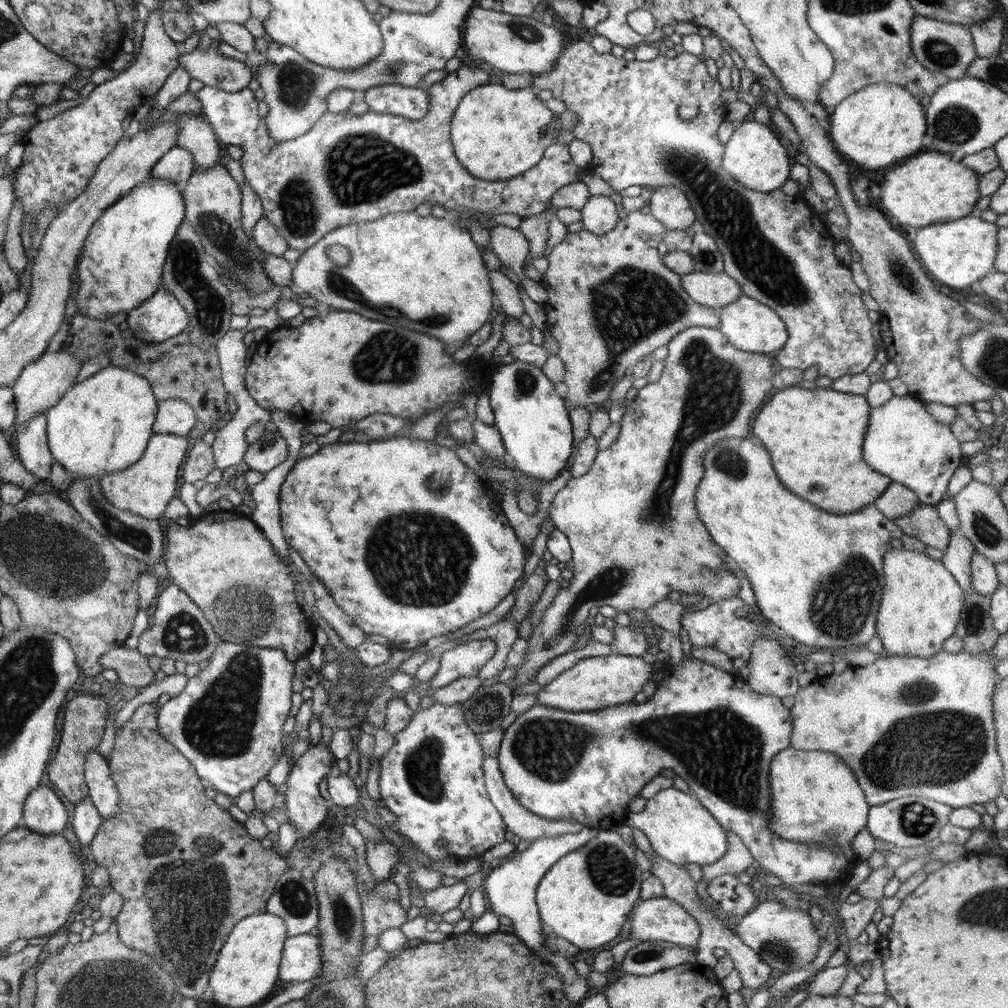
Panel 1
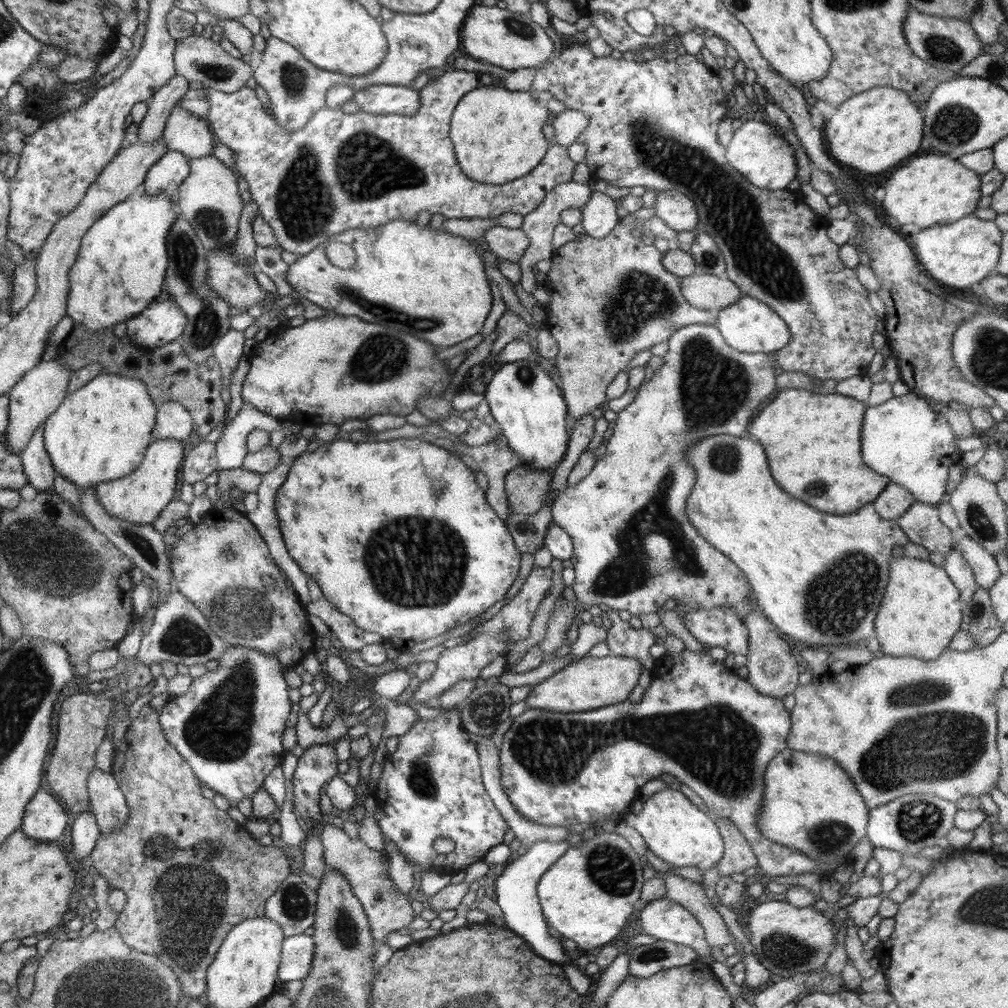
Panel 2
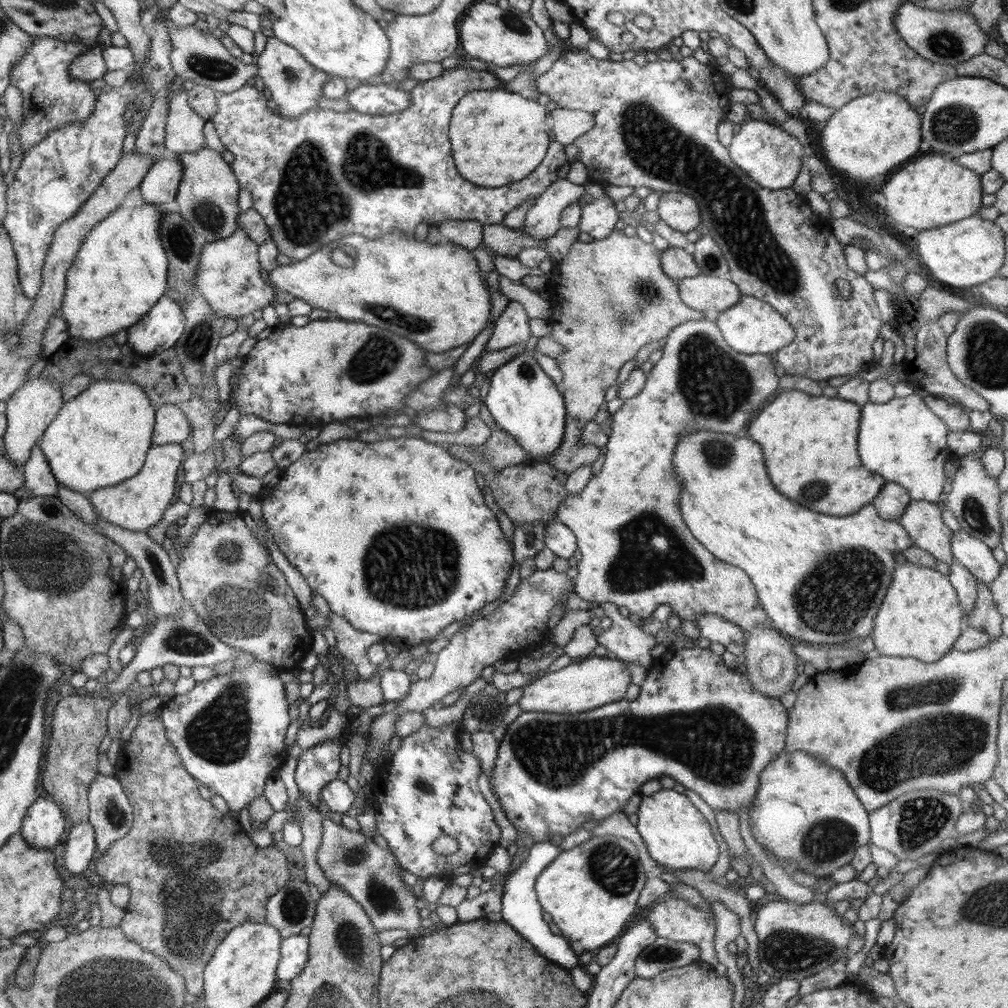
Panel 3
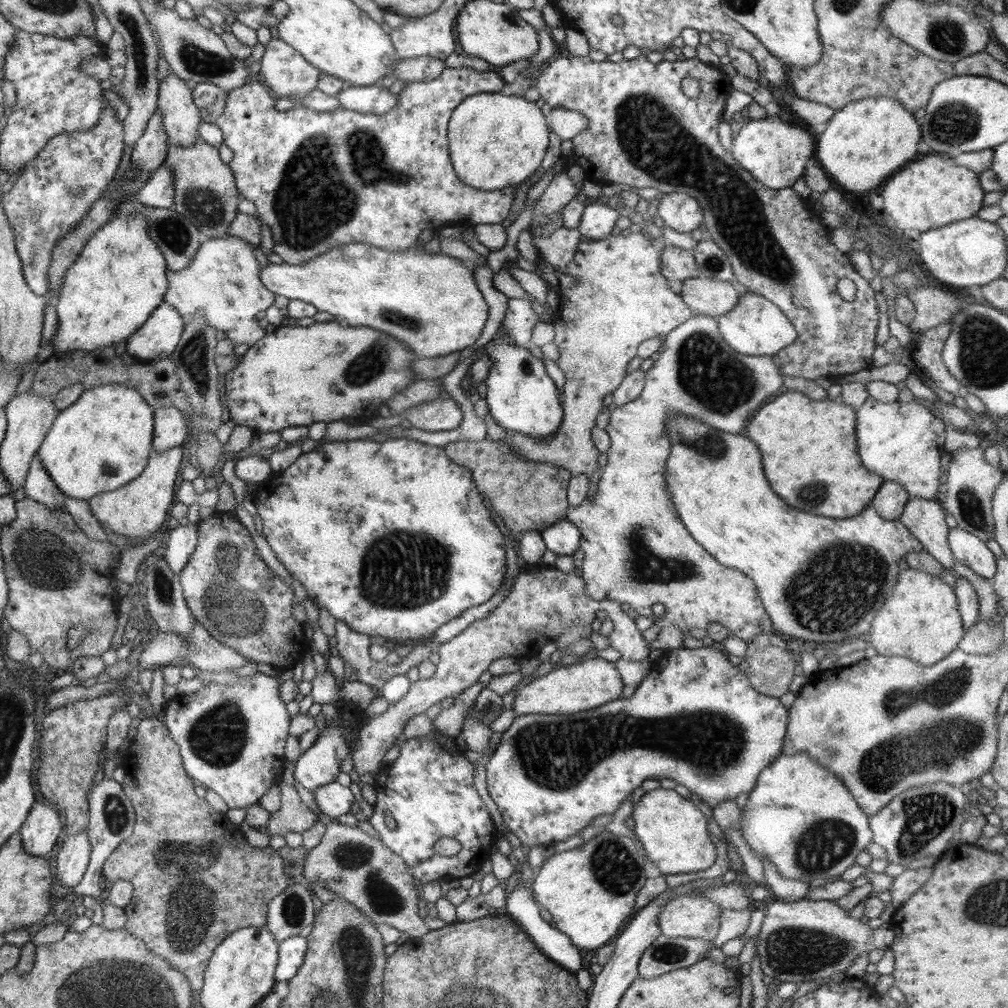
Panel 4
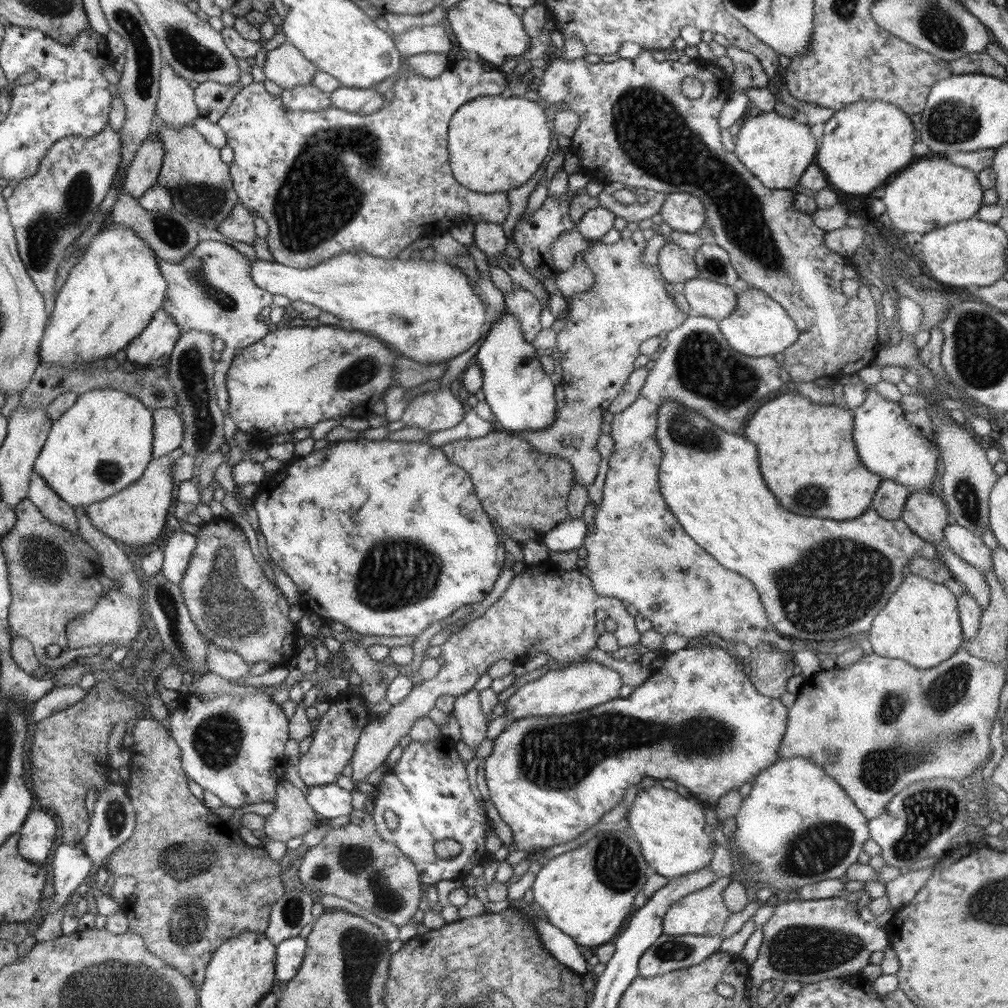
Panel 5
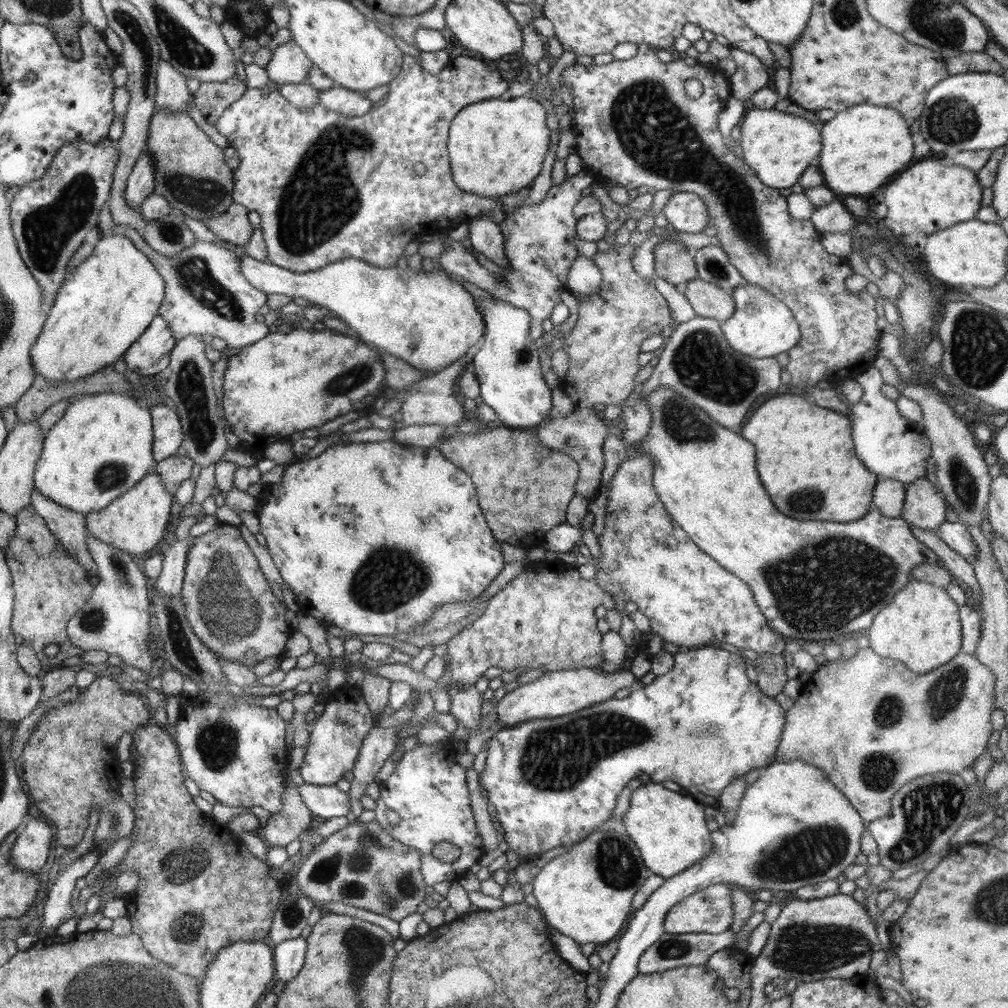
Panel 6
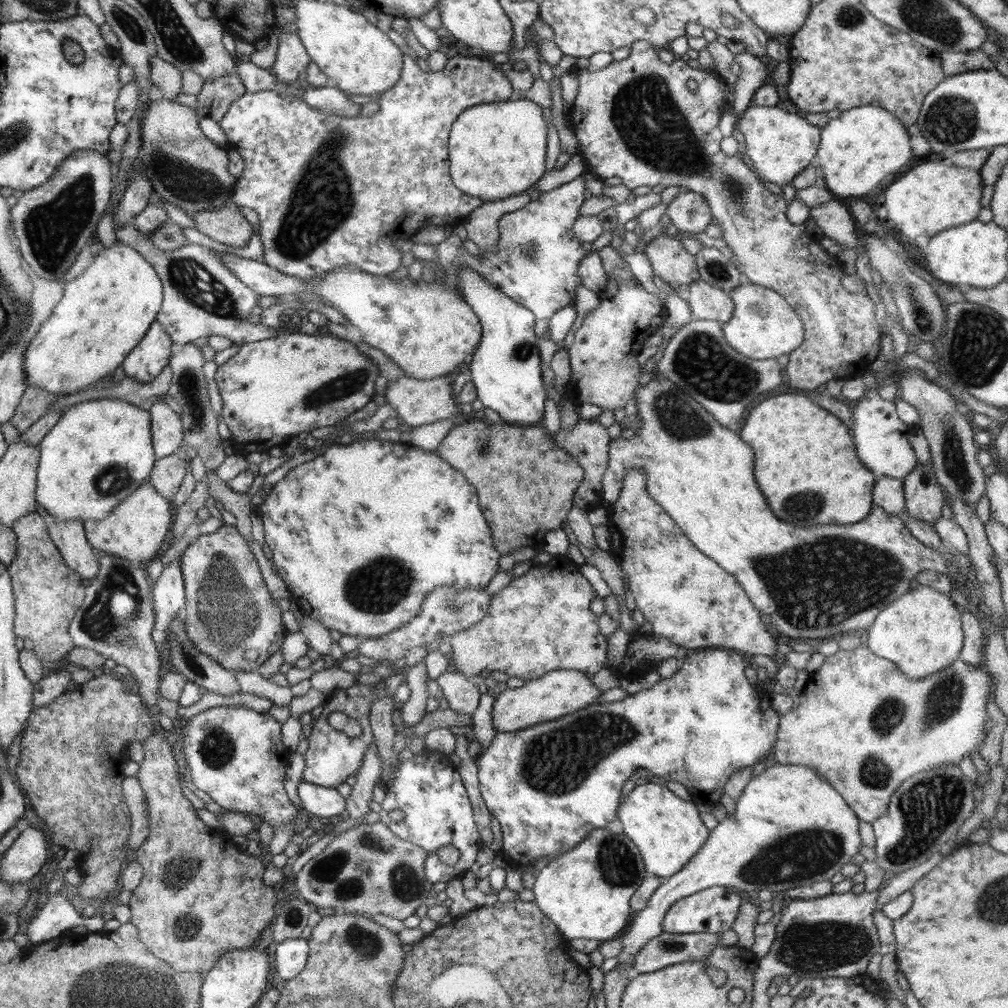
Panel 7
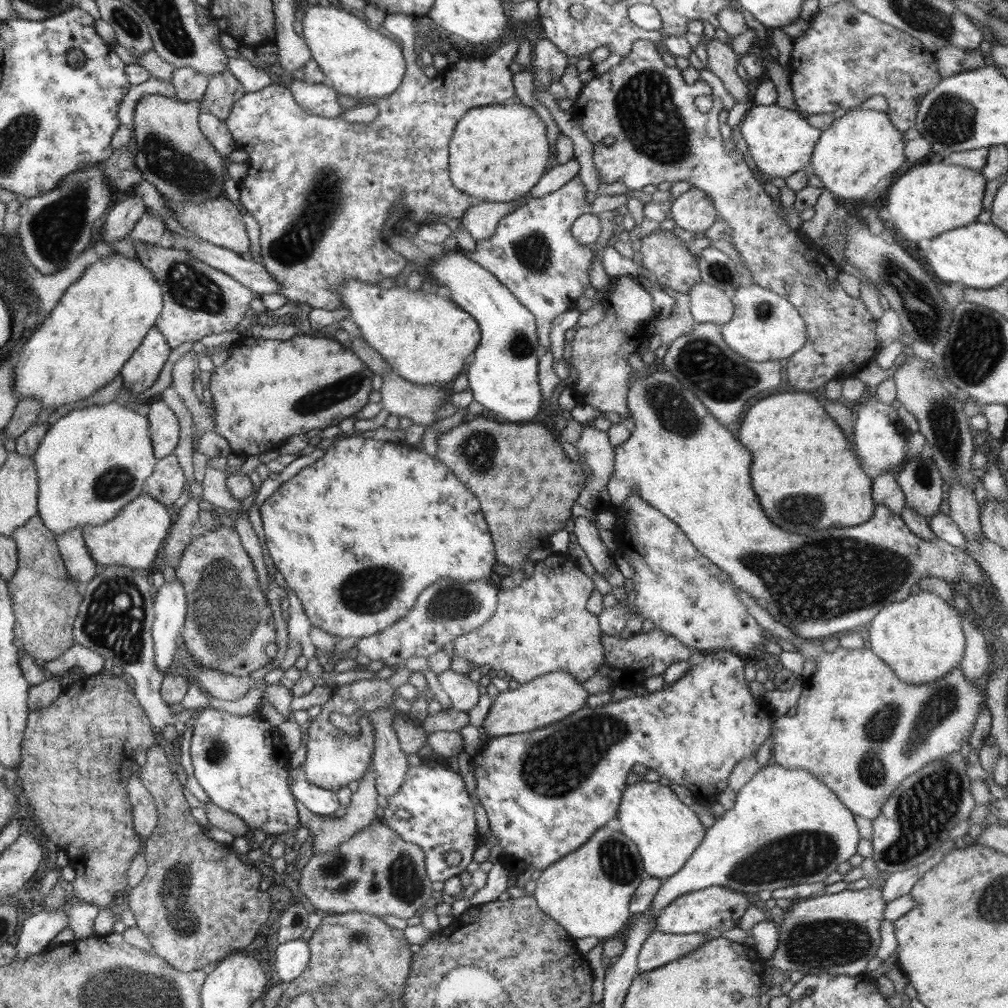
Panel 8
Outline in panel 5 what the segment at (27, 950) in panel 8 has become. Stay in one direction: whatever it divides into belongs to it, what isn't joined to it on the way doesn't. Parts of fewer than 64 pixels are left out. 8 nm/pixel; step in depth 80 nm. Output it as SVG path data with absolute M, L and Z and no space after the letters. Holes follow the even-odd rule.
M81 842L58 846L54 859L54 897L49 904L49 913L59 910L67 903L79 884L84 883L92 868L92 859L86 854Z

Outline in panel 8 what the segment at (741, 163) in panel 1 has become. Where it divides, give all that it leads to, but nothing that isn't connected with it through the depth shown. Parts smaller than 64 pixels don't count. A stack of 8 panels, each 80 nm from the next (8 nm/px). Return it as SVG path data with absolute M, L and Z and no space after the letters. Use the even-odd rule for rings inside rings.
M776 103L754 104L750 107L740 124L740 132L761 172L768 179L783 178L785 180L795 172L810 168L815 144L821 135L821 131L810 125L806 121L806 116L803 116L799 111L782 108Z

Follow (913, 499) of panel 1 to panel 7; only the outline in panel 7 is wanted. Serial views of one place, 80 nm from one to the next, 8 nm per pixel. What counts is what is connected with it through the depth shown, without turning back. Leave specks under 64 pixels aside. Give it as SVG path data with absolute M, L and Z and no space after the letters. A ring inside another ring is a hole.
M878 476L873 489L873 504L882 507L888 514L900 515L905 510L905 494L903 491L903 480L887 476Z

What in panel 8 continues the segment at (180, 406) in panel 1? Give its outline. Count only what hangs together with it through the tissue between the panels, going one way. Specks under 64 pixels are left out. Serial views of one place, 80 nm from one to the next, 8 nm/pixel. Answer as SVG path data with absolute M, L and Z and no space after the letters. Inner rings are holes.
M160 398L149 403L149 433L154 456L164 458L174 452L180 435L179 420L173 410Z

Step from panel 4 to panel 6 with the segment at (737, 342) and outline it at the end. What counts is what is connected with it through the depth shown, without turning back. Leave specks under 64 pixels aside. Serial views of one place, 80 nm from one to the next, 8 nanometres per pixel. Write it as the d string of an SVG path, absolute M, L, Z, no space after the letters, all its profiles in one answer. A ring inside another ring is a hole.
M758 285L736 287L731 295L735 304L734 314L721 323L721 329L733 350L749 357L768 358L796 347L801 332L798 321L785 302Z

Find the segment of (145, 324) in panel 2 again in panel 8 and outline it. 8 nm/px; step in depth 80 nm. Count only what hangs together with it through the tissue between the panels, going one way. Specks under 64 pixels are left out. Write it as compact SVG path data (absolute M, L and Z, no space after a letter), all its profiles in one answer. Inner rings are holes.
M153 326L121 368L119 374L122 376L123 388L129 392L146 392L158 380L170 354L166 338Z

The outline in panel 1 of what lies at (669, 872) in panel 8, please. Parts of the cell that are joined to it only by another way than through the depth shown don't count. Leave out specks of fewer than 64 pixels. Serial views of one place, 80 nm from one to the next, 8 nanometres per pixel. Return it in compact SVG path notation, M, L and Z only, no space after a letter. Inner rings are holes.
M674 787L657 792L646 801L640 814L630 812L623 824L642 830L656 854L682 867L691 862L701 867L715 863L727 849L725 830L709 810L693 794Z

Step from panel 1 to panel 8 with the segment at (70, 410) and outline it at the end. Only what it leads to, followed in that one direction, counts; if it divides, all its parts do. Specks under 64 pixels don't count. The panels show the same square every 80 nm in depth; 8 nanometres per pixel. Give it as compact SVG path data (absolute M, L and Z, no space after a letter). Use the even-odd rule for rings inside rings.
M117 400L71 410L50 425L32 457L38 477L37 515L55 536L64 534L71 528L104 525L112 520L122 507L142 493L144 484L157 463L147 416L130 410Z

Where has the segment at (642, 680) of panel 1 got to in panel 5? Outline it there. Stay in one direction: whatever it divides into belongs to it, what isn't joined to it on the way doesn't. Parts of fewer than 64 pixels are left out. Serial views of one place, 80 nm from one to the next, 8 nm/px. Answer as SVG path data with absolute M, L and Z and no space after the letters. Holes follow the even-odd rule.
M586 660L560 667L559 670L549 670L539 680L518 688L506 702L504 717L509 723L527 717L565 716L615 700L619 698L621 688L622 678L619 672L596 661Z

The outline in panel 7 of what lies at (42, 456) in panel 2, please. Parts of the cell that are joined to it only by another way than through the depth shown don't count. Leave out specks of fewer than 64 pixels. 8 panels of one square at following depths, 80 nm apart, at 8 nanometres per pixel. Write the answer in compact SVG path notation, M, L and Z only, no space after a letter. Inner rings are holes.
M37 502L37 513L44 519L53 540L65 563L82 579L93 579L99 571L98 556L87 541L84 521L57 520Z

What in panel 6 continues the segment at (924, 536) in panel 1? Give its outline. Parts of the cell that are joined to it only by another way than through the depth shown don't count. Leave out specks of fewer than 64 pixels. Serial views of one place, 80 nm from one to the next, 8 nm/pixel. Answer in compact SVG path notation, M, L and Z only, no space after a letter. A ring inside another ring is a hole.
M927 478L914 480L906 488L901 517L910 526L937 533L948 508L941 492Z

